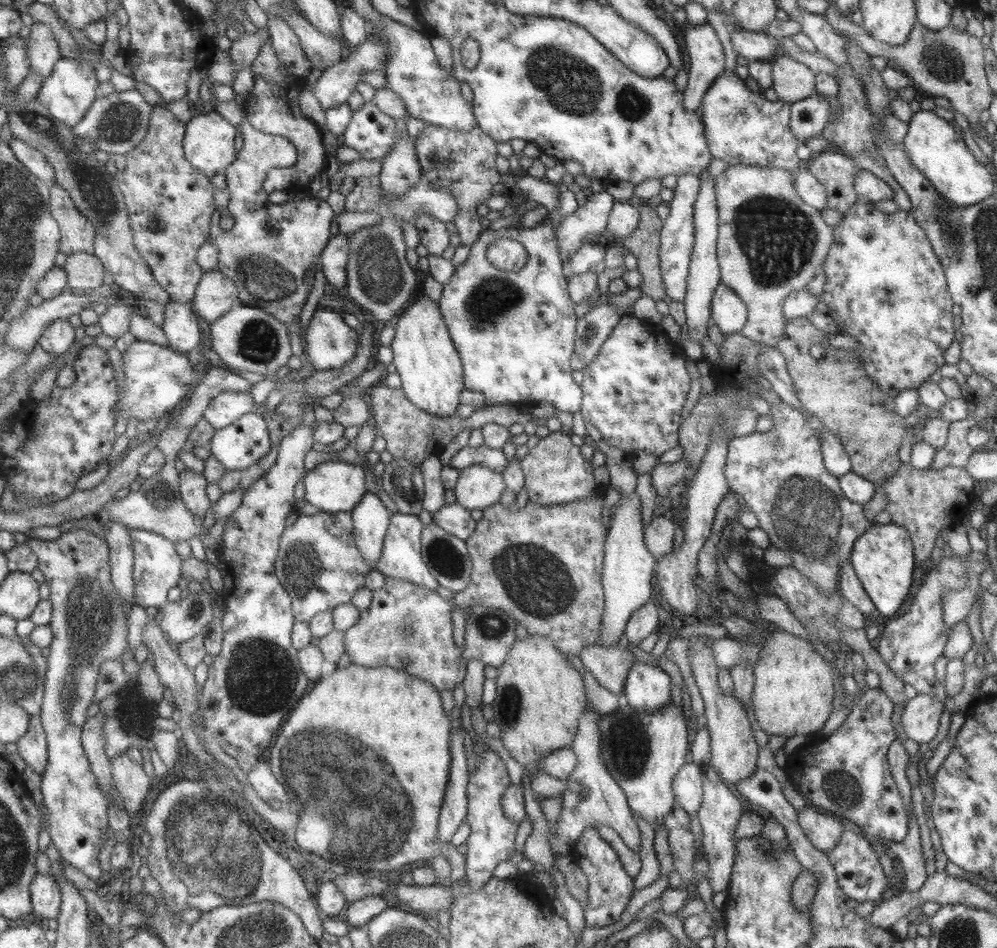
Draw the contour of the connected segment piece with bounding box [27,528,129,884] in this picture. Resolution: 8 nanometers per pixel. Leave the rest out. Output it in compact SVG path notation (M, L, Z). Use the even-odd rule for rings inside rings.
M79 528L62 533L57 539L44 540L37 538L27 539L27 543L31 545L32 551L39 557L39 568L45 573L46 582L51 588L50 599L54 606L54 613L52 618L55 640L49 647L50 652L48 656L49 668L45 673L46 678L46 694L44 696L44 708L42 711L44 730L48 737L48 765L46 766L45 772L41 776L41 791L43 795L44 805L49 815L49 834L51 841L57 848L61 858L65 860L66 866L72 865L78 870L82 871L85 875L91 878L93 881L103 884L104 877L101 874L101 864L99 864L99 854L101 854L101 848L103 848L103 842L106 841L105 834L109 830L110 817L109 817L109 800L105 796L104 788L101 786L100 780L97 778L96 773L93 770L92 764L90 763L88 753L84 748L84 727L88 723L87 712L91 708L93 700L95 700L95 692L97 692L97 682L99 682L99 672L101 672L101 666L110 661L120 661L123 659L123 655L128 651L129 648L129 613L126 611L126 606L118 588L115 586L112 577L112 566L111 566L111 547L108 545L104 535L95 535L89 531Z

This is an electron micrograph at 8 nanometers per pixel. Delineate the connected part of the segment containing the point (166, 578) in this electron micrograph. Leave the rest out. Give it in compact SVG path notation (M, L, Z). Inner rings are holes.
M143 528L132 530L131 538L136 554L134 576L136 577L137 604L145 609L148 606L163 608L169 600L171 588L177 586L179 572L181 572L179 570L181 560L177 556L176 544L166 536Z

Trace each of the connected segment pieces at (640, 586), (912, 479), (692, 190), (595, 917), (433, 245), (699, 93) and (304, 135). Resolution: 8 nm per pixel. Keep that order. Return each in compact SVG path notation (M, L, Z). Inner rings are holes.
M632 492L629 496L621 498L615 507L617 508L611 519L611 525L607 527L603 543L601 584L604 592L604 611L598 642L601 647L612 647L619 640L619 635L624 632L628 616L650 599L657 564L644 543L644 529L640 519L641 507L637 495Z
M901 464L893 476L882 482L887 498L884 509L890 514L891 523L902 526L910 534L915 560L929 560L935 544L945 544L951 536L959 534L961 520L970 514L968 508L973 502L975 483L963 467L930 470L912 468L910 464Z
M681 175L676 178L673 198L668 202L669 214L660 229L659 268L663 279L664 294L675 302L683 302L686 291L686 278L689 269L689 258L694 240L694 203L699 193L699 177L697 175Z
M593 827L581 833L574 842L573 851L576 854L575 862L584 872L588 882L588 903L583 908L585 926L601 927L617 922L630 899L633 878L625 873L615 850L599 837Z
M415 214L415 230L419 234L419 243L433 256L441 256L449 243L445 223L431 218L429 214Z
M709 23L693 25L683 32L683 52L689 60L682 108L695 111L709 85L721 74L725 64L723 45Z
M271 41L259 45L257 56L250 66L253 77L253 89L247 94L244 116L247 116L250 125L269 135L286 138L297 153L295 164L290 167L269 170L263 180L262 188L267 194L275 190L286 191L295 186L307 187L311 177L317 172L323 172L329 154L323 148L321 130L315 123L305 117L299 108L299 92L304 80L286 71L284 64L278 61Z

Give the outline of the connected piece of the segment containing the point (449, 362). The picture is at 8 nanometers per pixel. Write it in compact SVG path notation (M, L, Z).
M426 295L418 297L394 319L392 327L395 335L389 348L405 398L431 418L453 415L459 406L459 392L464 388L462 364L438 304Z

